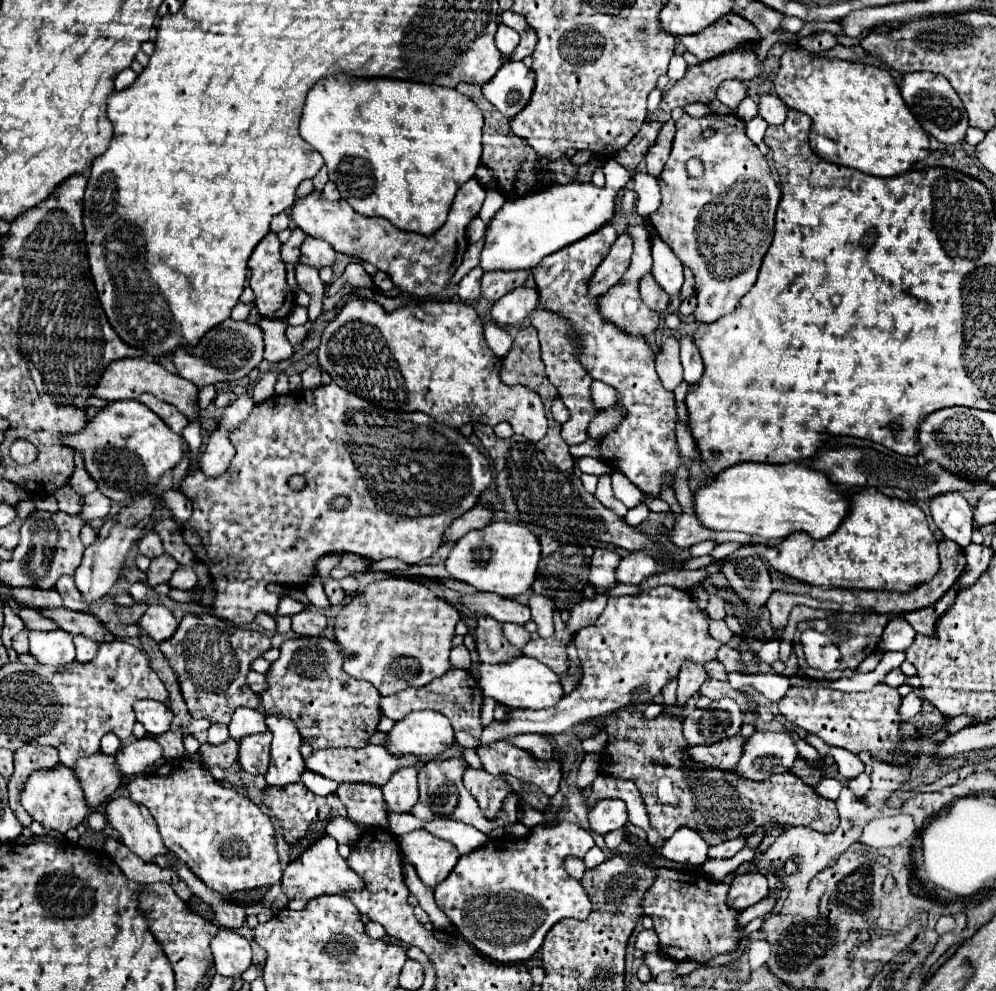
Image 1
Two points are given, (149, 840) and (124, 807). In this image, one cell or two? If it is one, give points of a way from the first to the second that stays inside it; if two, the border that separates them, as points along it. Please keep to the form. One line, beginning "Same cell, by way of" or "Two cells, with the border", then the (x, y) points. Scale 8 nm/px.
Same cell, by way of (135, 822)

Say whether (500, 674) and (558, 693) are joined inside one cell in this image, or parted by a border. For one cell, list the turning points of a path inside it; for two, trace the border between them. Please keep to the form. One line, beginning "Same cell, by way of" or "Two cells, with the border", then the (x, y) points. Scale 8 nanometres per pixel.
Same cell, by way of (529, 687)

